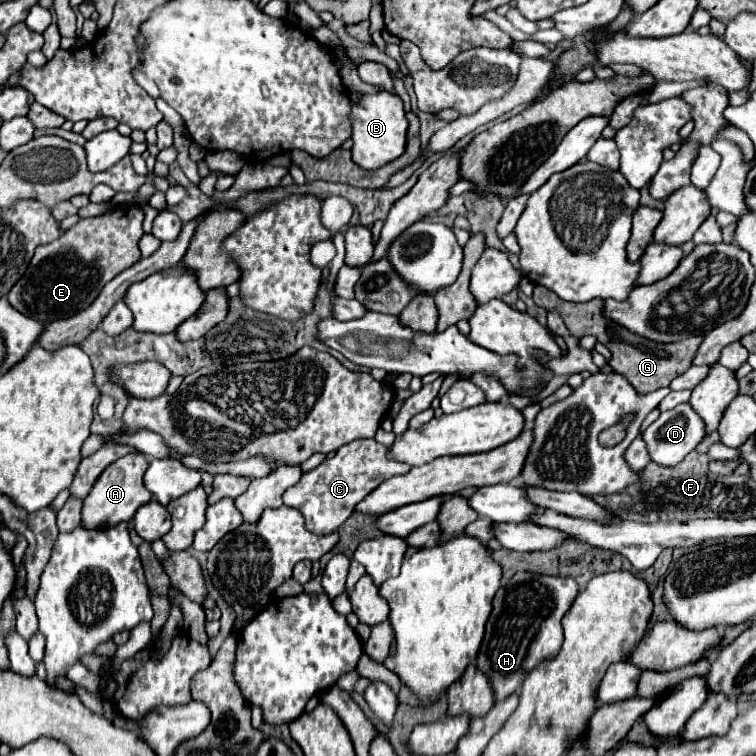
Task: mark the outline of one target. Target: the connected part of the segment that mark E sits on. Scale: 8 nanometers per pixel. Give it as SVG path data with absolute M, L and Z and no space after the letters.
M122 206L96 218L84 218L58 240L36 246L36 254L24 276L8 292L8 302L18 312L44 324L70 318L84 310L94 302L106 282L142 258L138 248L144 234L142 220L144 212L140 206Z

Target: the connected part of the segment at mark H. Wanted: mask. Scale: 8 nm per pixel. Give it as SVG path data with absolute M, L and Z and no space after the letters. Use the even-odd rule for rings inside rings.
M518 572L510 582L512 584L502 586L494 596L494 608L486 622L482 650L476 658L478 670L482 670L490 680L496 702L506 700L516 692L522 686L526 672L558 654L564 640L560 620L578 594L574 578Z

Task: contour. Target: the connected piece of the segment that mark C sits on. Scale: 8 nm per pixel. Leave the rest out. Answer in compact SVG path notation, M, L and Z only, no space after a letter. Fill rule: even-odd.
M372 438L354 440L342 446L334 458L326 458L318 468L302 474L300 482L290 490L286 490L284 504L302 512L306 520L306 530L320 536L330 534L336 532L338 526L346 522L346 518L354 512L354 506L366 494L370 494L370 490L374 490L386 478L392 478L396 474L406 474L410 468L412 466L406 466L404 462L390 458L388 448L384 444L378 444Z

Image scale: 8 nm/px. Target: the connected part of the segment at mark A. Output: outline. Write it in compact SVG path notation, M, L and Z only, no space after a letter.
M128 454L116 462L112 462L94 482L90 494L84 498L82 506L82 526L86 530L94 530L94 526L114 526L114 522L132 520L134 512L152 500L152 494L146 490L142 476L146 472L148 458L144 454Z

